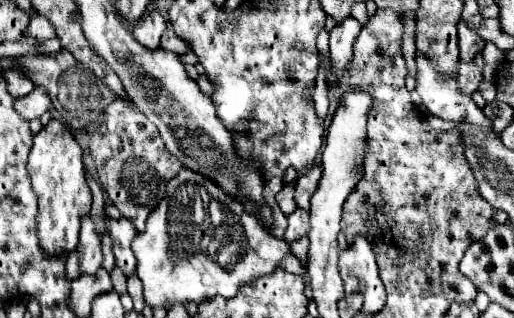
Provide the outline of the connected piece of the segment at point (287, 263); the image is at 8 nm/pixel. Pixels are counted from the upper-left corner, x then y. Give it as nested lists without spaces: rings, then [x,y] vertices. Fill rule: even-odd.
[[[293,255],[286,257],[282,263],[280,263],[280,267],[289,273],[300,275],[303,277],[305,281],[304,294],[306,297],[311,300],[312,299],[312,289],[310,286],[310,277],[307,271],[302,267],[300,261]]]

